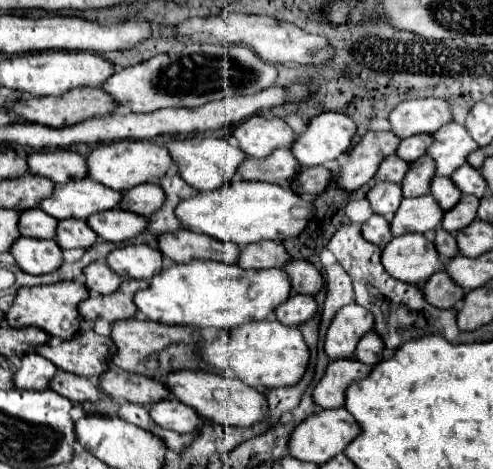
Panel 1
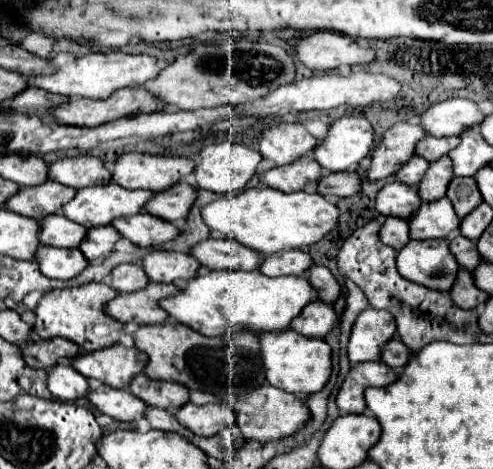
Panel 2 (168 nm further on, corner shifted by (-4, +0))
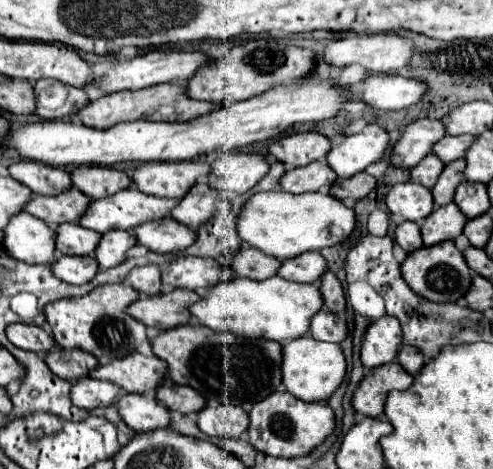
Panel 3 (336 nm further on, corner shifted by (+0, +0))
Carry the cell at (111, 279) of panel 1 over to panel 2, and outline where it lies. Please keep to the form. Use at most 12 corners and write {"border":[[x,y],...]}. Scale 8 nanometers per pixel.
{"border":[[118,265],[110,287],[118,293],[144,289],[148,277],[140,265]]}

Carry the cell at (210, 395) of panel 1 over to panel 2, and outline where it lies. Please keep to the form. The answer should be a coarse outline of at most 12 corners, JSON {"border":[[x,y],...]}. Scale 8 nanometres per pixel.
{"border":[[276,387],[236,397],[244,439],[296,433],[310,417],[302,399]]}

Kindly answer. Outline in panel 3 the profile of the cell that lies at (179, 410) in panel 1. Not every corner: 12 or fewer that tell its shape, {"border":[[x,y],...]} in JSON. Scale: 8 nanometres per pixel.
{"border":[[240,405],[206,407],[198,427],[210,437],[238,439],[248,431]]}

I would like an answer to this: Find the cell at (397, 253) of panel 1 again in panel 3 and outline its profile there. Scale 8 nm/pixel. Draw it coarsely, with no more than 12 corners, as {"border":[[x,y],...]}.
{"border":[[454,241],[412,251],[402,277],[416,295],[456,303],[472,269]]}

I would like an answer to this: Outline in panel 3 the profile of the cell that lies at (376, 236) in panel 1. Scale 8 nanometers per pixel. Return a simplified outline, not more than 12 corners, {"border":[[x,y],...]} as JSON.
{"border":[[412,221],[396,227],[396,243],[408,253],[424,247]]}

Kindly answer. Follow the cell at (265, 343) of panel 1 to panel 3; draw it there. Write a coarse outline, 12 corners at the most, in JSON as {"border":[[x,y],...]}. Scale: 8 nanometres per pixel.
{"border":[[300,337],[282,345],[282,381],[304,401],[342,385],[338,343]]}

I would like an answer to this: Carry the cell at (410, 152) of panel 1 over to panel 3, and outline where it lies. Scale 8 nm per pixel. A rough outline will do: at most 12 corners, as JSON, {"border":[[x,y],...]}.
{"border":[[446,135],[434,145],[432,153],[440,155],[444,163],[462,159],[470,135]]}

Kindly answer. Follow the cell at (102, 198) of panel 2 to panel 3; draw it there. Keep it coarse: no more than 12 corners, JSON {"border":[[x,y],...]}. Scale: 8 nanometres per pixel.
{"border":[[124,189],[96,199],[80,225],[98,233],[160,221],[176,205]]}

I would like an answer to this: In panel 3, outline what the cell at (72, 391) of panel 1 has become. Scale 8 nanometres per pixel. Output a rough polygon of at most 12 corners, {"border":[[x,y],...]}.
{"border":[[122,395],[116,405],[138,433],[166,429],[170,409],[154,395]]}

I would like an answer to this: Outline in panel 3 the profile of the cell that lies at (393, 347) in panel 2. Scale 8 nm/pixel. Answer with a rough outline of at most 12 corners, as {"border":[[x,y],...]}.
{"border":[[404,345],[398,353],[400,365],[418,375],[424,355],[418,347]]}

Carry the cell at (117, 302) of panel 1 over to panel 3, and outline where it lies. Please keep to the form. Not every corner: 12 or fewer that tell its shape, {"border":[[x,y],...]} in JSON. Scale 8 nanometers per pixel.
{"border":[[174,289],[142,295],[128,313],[166,331],[190,321],[196,291]]}

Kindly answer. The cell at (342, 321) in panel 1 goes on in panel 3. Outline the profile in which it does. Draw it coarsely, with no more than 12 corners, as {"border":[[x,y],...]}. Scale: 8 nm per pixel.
{"border":[[396,317],[370,323],[360,359],[366,369],[396,361],[402,329]]}

